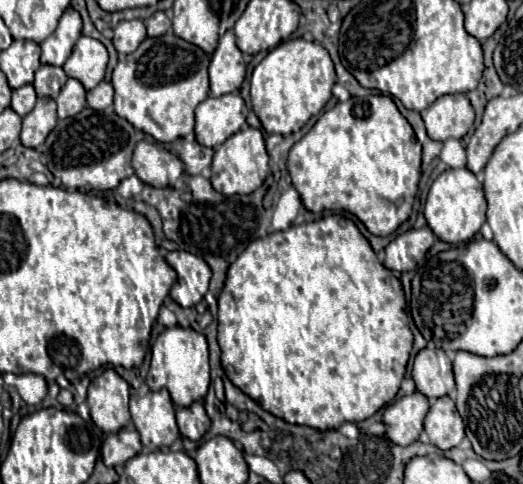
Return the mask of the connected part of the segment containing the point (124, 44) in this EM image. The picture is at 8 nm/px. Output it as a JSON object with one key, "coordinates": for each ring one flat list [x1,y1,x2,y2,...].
{"coordinates":[[122,20,116,28,114,28,114,46,118,50,118,54,128,54,134,52,140,42,146,38,146,26,142,20]]}

